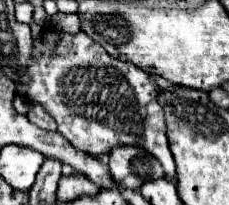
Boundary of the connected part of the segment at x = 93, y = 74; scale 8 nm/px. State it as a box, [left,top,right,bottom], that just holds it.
[16,28,176,178]

